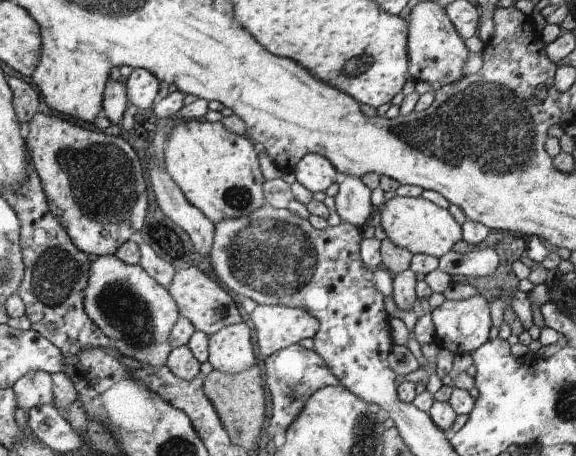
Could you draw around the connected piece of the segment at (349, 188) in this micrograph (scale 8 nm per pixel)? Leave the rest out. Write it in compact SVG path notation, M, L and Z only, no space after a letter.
M342 175L339 178L335 209L342 222L364 229L372 217L372 191L358 177Z

